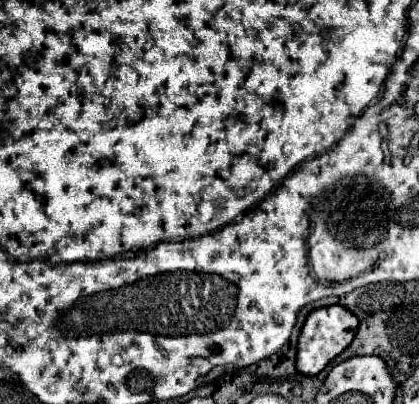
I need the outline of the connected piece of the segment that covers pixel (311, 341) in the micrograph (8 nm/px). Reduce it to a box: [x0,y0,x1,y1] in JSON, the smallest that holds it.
[297,306,359,374]

